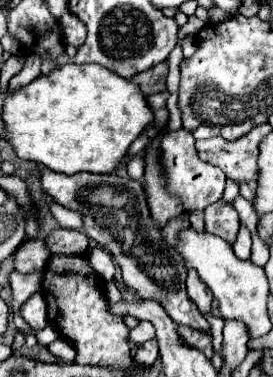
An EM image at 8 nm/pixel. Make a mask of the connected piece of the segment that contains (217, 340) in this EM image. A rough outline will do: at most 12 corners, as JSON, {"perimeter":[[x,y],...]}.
{"perimeter":[[202,314],[210,323],[215,352],[222,355],[224,319],[213,314]]}

